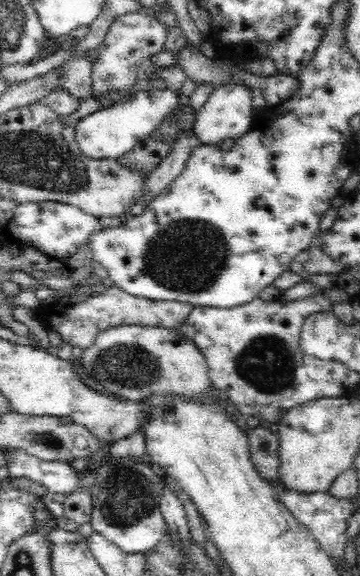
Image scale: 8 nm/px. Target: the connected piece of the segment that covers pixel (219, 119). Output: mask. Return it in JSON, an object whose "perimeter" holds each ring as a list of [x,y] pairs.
{"perimeter":[[[238,83],[215,87],[204,105],[195,111],[192,130],[197,145],[216,147],[222,145],[224,141],[235,141],[237,137],[244,137],[246,135],[244,130],[250,129],[250,125],[253,125],[251,113],[253,93],[249,87]]]}

